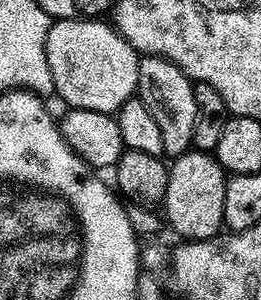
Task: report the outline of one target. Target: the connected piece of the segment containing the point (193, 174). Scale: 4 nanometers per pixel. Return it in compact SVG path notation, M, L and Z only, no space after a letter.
M194 149L178 156L170 164L168 189L165 191L162 206L167 207L166 222L184 240L213 239L224 230L225 185L228 176L214 154Z

